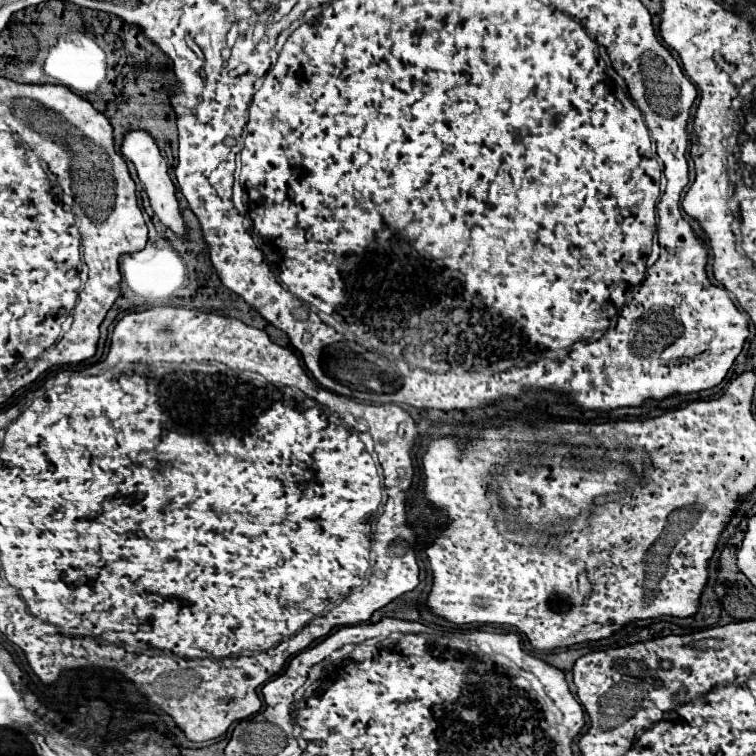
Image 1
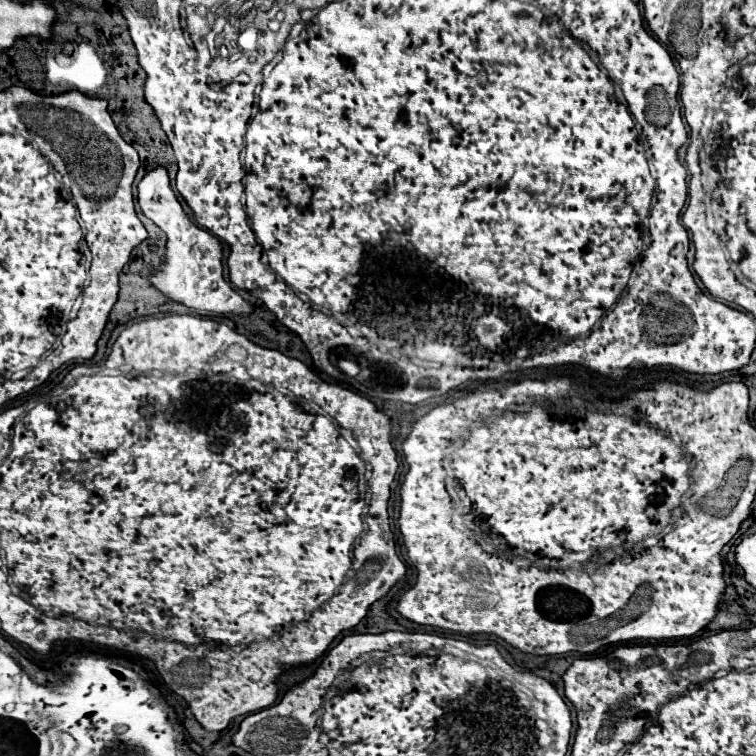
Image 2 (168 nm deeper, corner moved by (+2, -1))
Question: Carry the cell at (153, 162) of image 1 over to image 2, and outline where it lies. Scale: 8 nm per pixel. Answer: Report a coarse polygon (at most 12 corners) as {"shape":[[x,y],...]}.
{"shape":[[165,168],[139,206],[167,236],[149,282],[187,308],[249,316],[223,246],[183,212]]}

